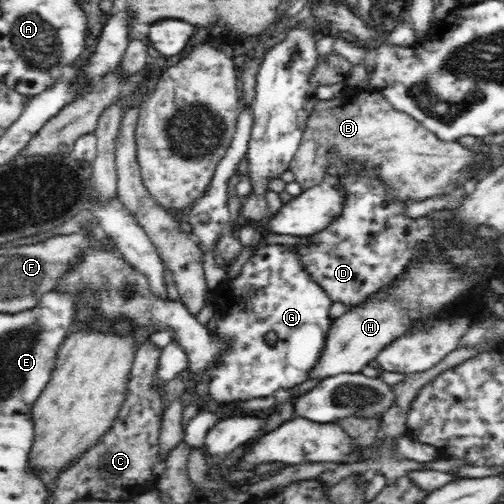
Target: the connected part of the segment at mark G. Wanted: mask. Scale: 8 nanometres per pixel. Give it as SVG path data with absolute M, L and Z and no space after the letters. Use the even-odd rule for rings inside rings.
M268 244L268 246L260 246L258 250L249 258L249 260L242 265L241 273L234 278L229 276L224 279L218 286L213 288L212 304L214 305L215 315L217 317L216 330L220 334L224 335L226 339L232 339L232 349L226 352L224 356L220 358L220 364L212 370L212 372L205 375L205 379L208 380L208 399L215 403L215 406L232 401L248 401L255 397L269 397L274 396L275 392L279 389L292 389L296 384L302 384L309 378L309 374L312 372L314 366L317 365L318 359L321 357L325 342L327 339L328 331L330 330L332 321L328 314L330 314L330 307L333 305L332 299L328 297L328 293L322 291L322 287L310 277L310 273L304 269L304 265L300 261L299 255L294 247L282 246L282 244ZM268 332L276 332L278 339L276 344L270 346L264 341L264 335Z

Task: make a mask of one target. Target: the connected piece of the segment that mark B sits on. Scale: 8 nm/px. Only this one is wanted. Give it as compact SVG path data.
M367 89L332 100L316 101L306 132L289 166L303 191L317 186L328 174L328 152L338 152L346 163L354 162L370 170L384 187L384 197L389 204L394 200L420 202L444 194L460 195L458 188L468 184L470 178L476 178L480 162L486 160L486 154L477 148L438 138L412 116L394 111L381 94Z

